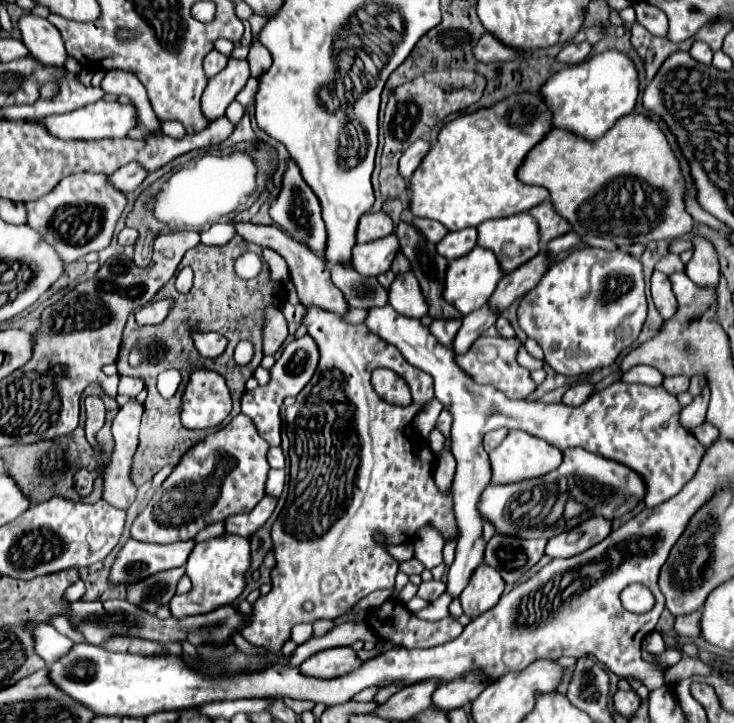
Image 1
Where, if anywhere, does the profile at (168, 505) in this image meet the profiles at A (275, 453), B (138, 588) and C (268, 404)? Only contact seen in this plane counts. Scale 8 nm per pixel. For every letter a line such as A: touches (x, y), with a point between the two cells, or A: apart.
A: touches (267, 458)
B: apart
C: touches (256, 428)

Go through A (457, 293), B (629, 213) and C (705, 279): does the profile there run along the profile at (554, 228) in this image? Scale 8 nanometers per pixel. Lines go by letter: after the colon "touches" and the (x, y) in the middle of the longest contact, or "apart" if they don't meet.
A: apart
B: touches (560, 214)
C: apart

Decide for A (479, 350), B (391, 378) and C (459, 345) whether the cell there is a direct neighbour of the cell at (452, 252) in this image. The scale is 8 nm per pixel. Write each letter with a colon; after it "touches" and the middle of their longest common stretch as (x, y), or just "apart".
A: apart
B: apart
C: apart

